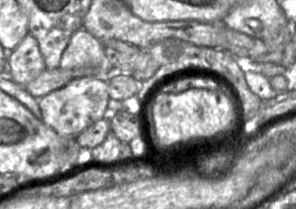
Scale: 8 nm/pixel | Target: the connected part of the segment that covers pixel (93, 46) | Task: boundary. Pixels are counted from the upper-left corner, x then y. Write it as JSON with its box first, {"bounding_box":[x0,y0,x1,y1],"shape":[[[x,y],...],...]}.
{"bounding_box":[59,28,115,79],"shape":[[[80,28],[72,34],[61,56],[59,67],[62,69],[93,69],[96,70],[96,73],[101,73],[101,75],[95,77],[105,77],[106,79],[115,73],[111,67],[108,66],[102,41],[94,37],[84,28]]]}

